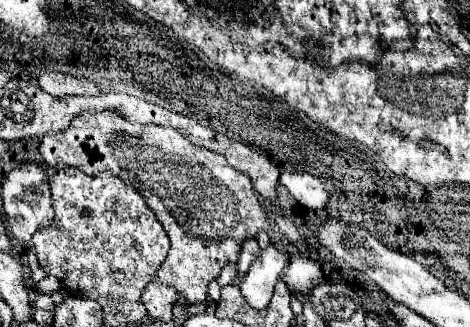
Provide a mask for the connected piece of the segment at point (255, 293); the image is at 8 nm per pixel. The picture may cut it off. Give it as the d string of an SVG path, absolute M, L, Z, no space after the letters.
M273 245L261 249L257 261L253 261L249 273L241 281L241 293L245 301L255 309L265 309L273 297L273 287L281 277L287 259Z

